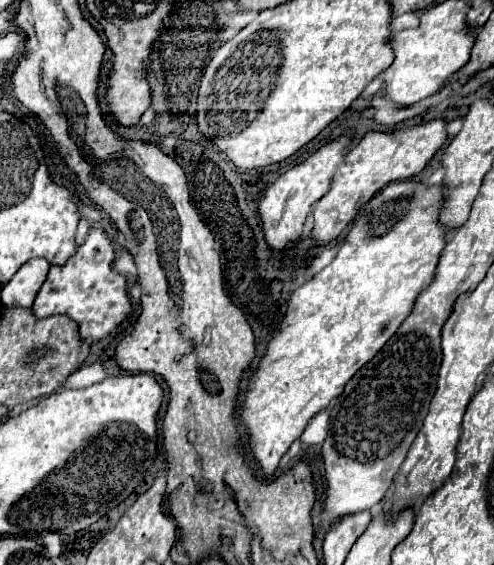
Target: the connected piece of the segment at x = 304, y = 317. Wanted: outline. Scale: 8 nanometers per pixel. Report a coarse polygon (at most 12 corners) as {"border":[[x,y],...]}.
{"border":[[390,182],[292,292],[244,402],[266,476],[432,284],[442,184]]}

